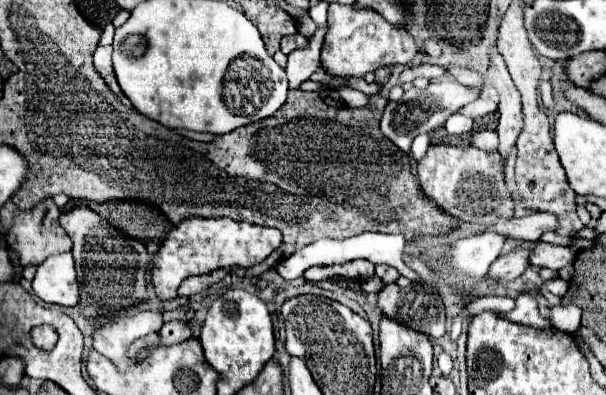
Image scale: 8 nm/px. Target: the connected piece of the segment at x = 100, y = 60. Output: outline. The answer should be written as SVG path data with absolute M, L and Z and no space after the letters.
M98 46L98 50L94 52L94 66L96 66L96 70L100 72L100 76L106 80L106 84L110 86L110 90L112 90L126 106L132 106L130 100L124 96L124 92L120 90L120 86L118 86L118 82L116 82L110 56L112 56L112 46Z

